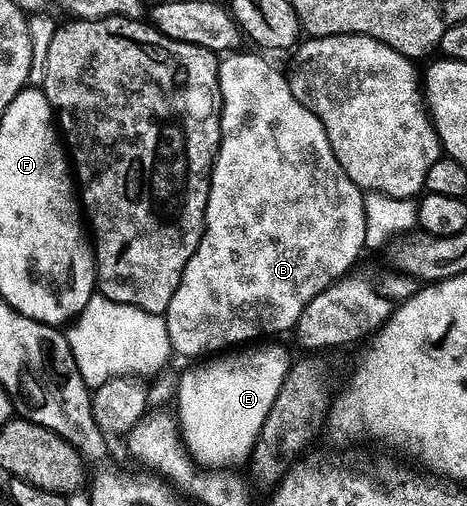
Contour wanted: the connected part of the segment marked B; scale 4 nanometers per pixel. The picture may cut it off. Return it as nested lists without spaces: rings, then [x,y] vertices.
[[[280,68],[273,77],[257,77],[257,89],[233,89],[233,101],[285,101],[285,113],[281,113],[281,105],[249,105],[249,109],[226,109],[221,107],[221,149],[217,153],[217,162],[213,164],[213,182],[209,188],[209,202],[205,216],[205,234],[199,243],[199,251],[187,263],[187,271],[183,271],[183,279],[179,283],[179,291],[175,291],[175,299],[171,299],[168,313],[164,314],[167,331],[171,335],[174,354],[185,357],[205,359],[208,353],[220,354],[232,350],[232,345],[241,345],[244,341],[253,341],[264,333],[285,333],[296,330],[304,309],[311,303],[314,294],[321,292],[332,282],[340,281],[353,268],[357,256],[366,252],[367,219],[365,218],[366,194],[343,171],[331,143],[327,139],[327,131],[323,123],[295,95],[289,86],[289,77]]]

